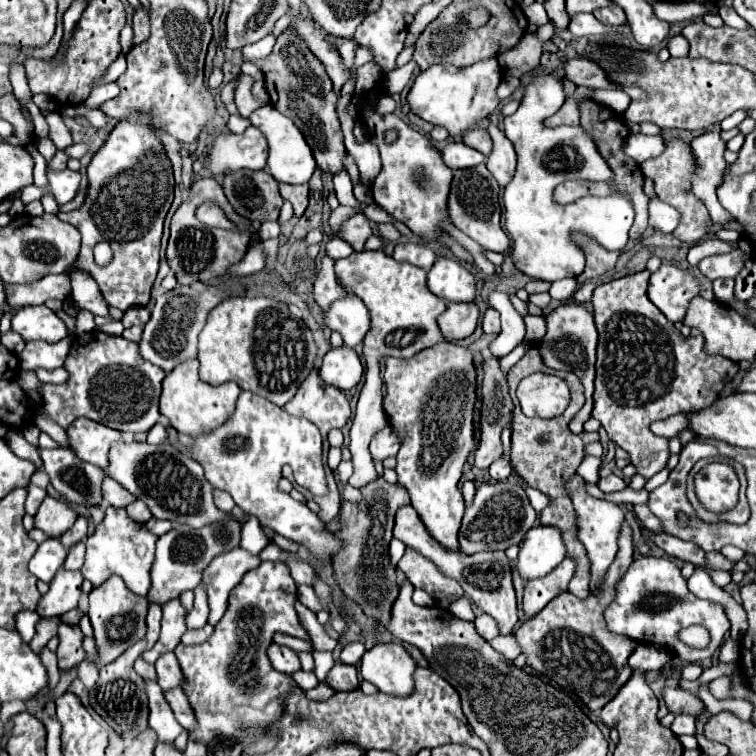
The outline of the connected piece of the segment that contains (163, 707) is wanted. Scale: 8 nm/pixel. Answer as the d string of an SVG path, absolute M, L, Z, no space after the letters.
M146 682L146 696L150 706L150 728L156 730L160 742L174 742L182 732L182 726L172 718L172 710L168 710L168 702L164 702L162 688L154 682Z

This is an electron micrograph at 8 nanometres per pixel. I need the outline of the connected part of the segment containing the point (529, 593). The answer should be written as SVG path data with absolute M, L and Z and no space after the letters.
M564 558L560 562L560 566L556 566L556 570L552 570L552 574L546 574L544 578L526 582L526 588L524 588L526 618L540 612L552 598L556 598L560 592L566 590L568 582L572 580L572 570L574 570L572 560Z

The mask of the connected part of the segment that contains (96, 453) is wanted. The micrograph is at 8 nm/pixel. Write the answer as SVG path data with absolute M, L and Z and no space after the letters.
M76 418L68 428L68 446L72 452L94 466L106 468L108 466L108 450L110 444L120 440L120 432L106 428L100 422L88 420L88 418Z

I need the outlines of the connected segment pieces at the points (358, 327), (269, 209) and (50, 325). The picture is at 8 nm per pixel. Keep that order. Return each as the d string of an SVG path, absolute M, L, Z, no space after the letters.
M354 294L330 304L322 314L324 324L344 338L344 345L354 348L362 343L370 328L370 314L360 298Z
M240 170L236 174L226 174L222 188L240 216L258 222L278 220L284 200L278 192L278 182L268 172Z
M24 306L12 318L12 330L16 330L24 342L44 340L44 342L60 342L68 336L66 324L46 306Z

